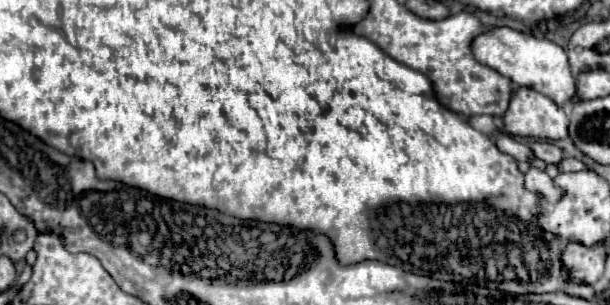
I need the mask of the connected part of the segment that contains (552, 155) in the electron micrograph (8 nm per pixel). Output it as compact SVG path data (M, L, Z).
M534 142L530 146L532 146L536 158L544 160L546 164L558 164L564 158L564 150L554 146L554 144L550 144L550 142Z

